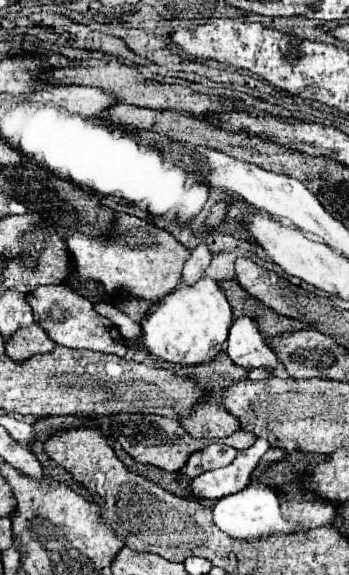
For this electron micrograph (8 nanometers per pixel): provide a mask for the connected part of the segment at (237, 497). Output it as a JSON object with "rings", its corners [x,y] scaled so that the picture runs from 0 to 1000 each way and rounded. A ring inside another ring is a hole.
{"rings":[[[719,835],[713,845],[696,849],[691,856],[633,866],[610,883],[610,908],[622,911],[628,922],[685,939],[731,939],[754,929],[788,929],[788,925],[817,925],[817,929],[845,925],[845,915],[828,911],[805,894],[794,863],[742,835]]]}

